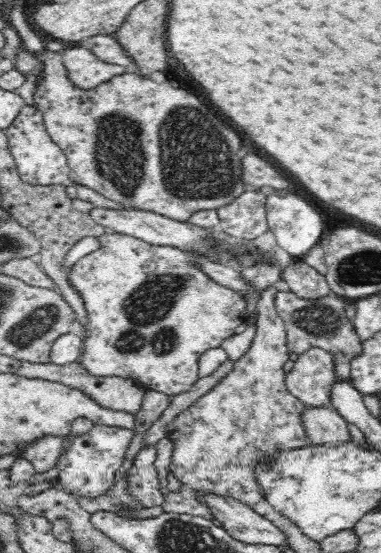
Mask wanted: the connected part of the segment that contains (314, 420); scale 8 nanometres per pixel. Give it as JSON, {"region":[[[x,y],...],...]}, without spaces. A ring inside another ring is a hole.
{"region":[[[305,405],[301,423],[308,440],[326,445],[341,445],[350,439],[346,419],[332,406]]]}

